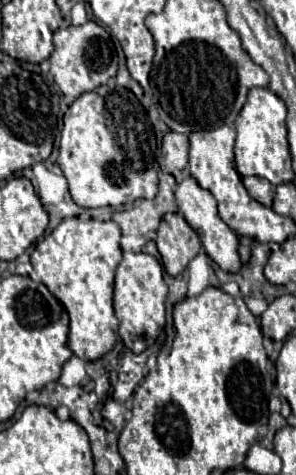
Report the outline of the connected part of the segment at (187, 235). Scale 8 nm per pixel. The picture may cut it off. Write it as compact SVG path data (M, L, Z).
M164 214L158 228L158 252L168 276L180 276L188 262L200 252L200 238L182 214Z

